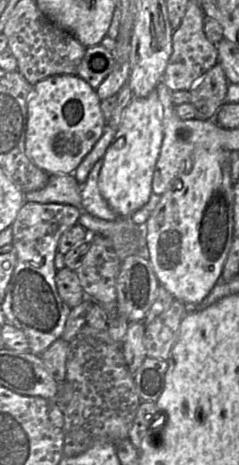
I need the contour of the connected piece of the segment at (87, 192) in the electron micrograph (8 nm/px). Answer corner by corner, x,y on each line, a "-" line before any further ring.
103,158
99,159
92,167
86,181
81,184
82,210
92,216
107,221
117,218
131,218
117,215
108,205
99,191
98,178
103,166

